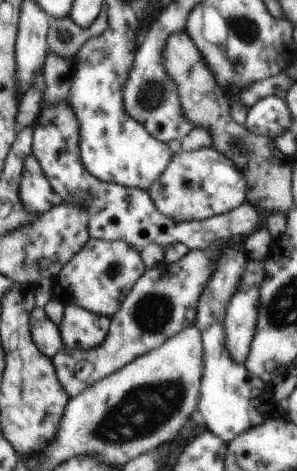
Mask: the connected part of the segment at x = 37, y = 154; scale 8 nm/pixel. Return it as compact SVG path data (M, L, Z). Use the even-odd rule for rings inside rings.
M67 100L54 107L42 106L40 116L37 118L34 128L32 155L38 160L38 163L41 164L42 171L48 176L53 190L64 202L66 199L72 197L87 206L87 211L89 212L88 229L89 237L91 238L104 241L122 240L123 242L129 243L138 250L138 252L152 243L159 244L164 249L180 244L186 246L189 251L192 251L193 249L205 250L218 243L228 244L236 243L240 239L246 240L249 235L252 235L258 228L263 226L256 207L246 202L238 206L237 209L208 219L203 219L202 221L180 223L161 214L161 212L157 210L156 204L153 203L152 196L148 195L146 191L124 187L115 183L106 183L90 174L88 170L85 170L85 167L79 160L79 125L77 124L77 116L74 115L73 108L69 106Z

